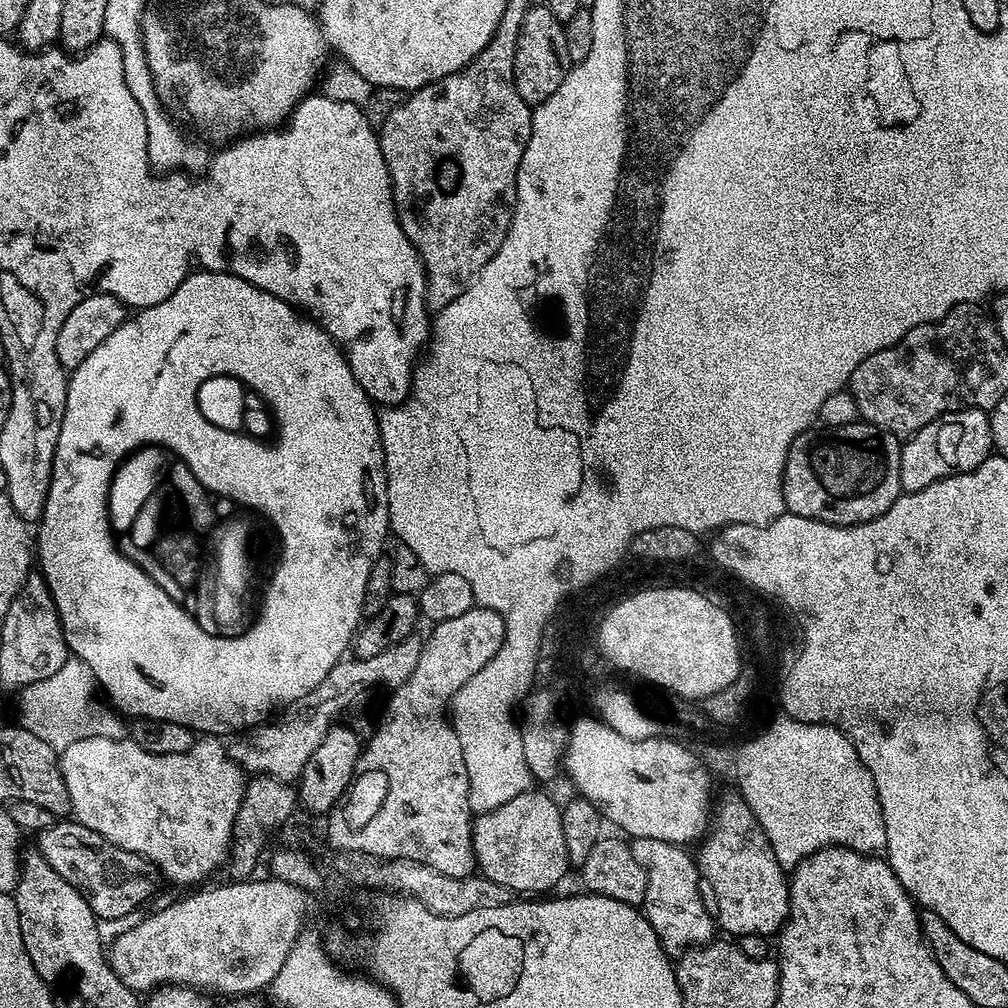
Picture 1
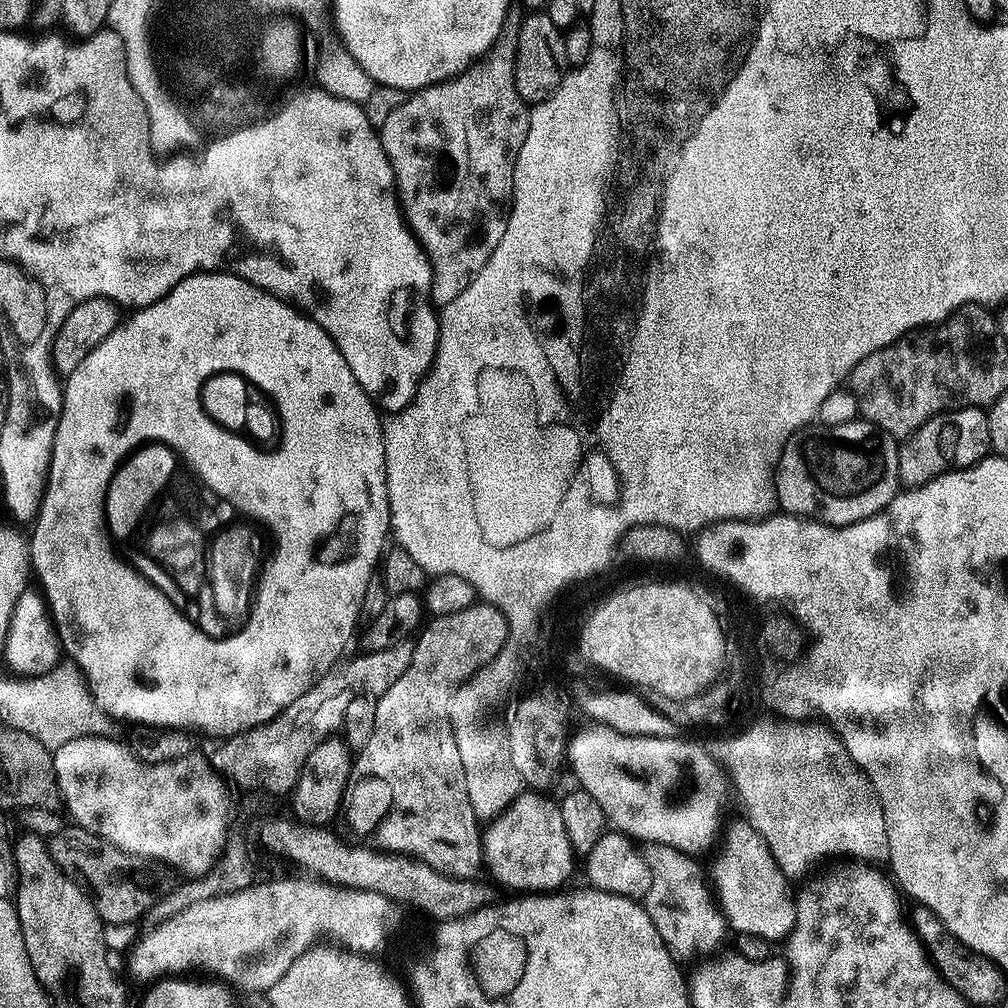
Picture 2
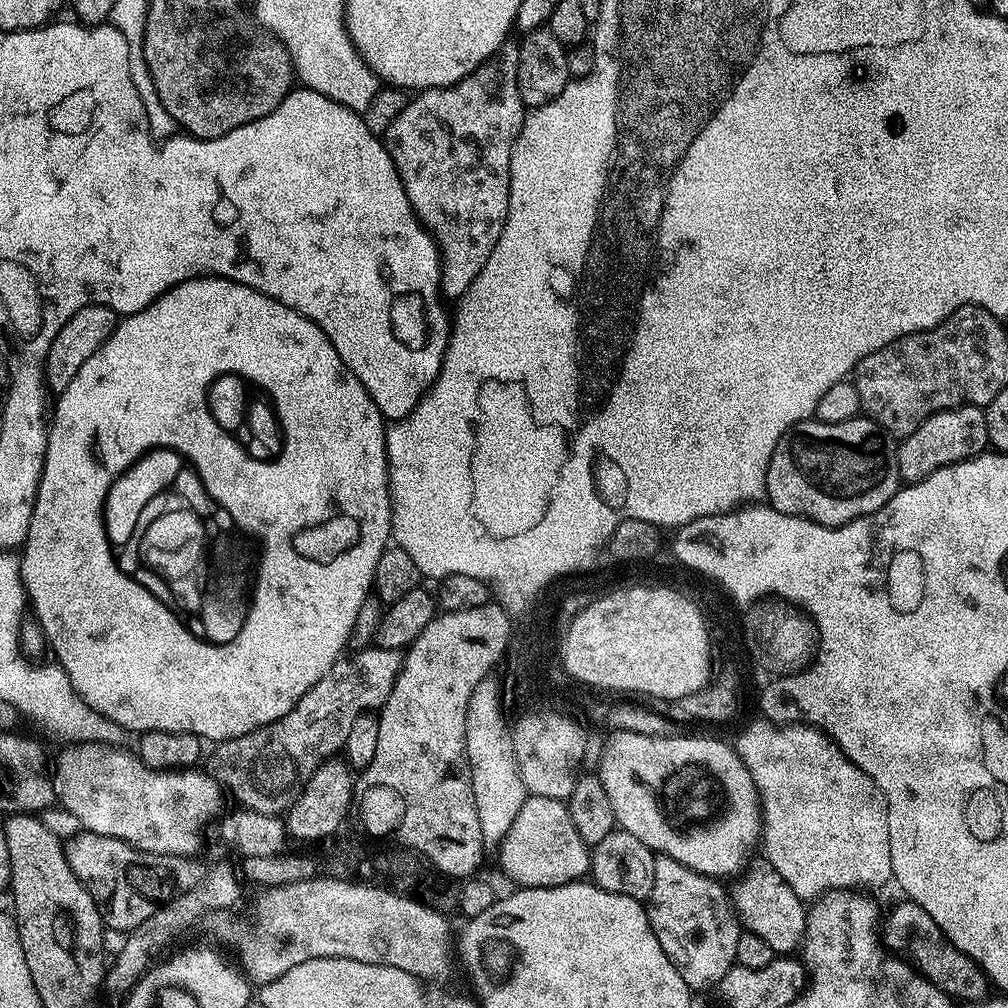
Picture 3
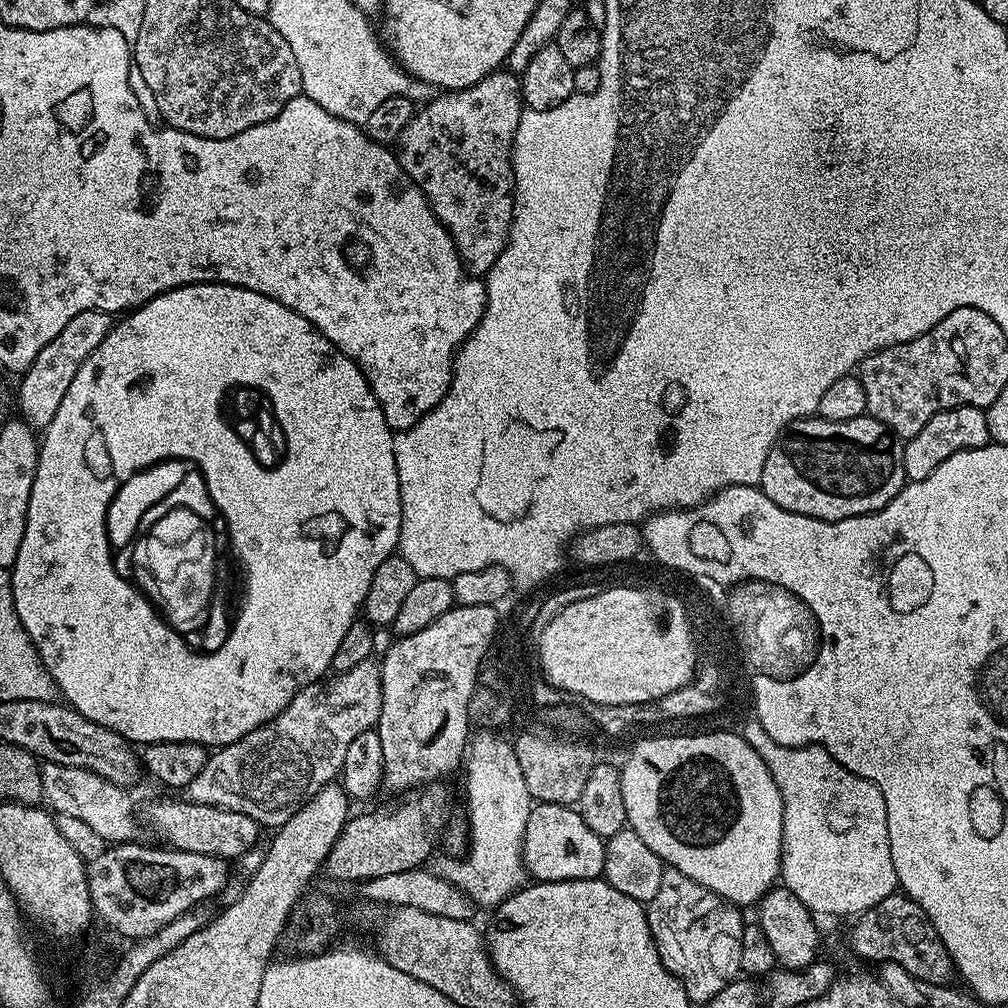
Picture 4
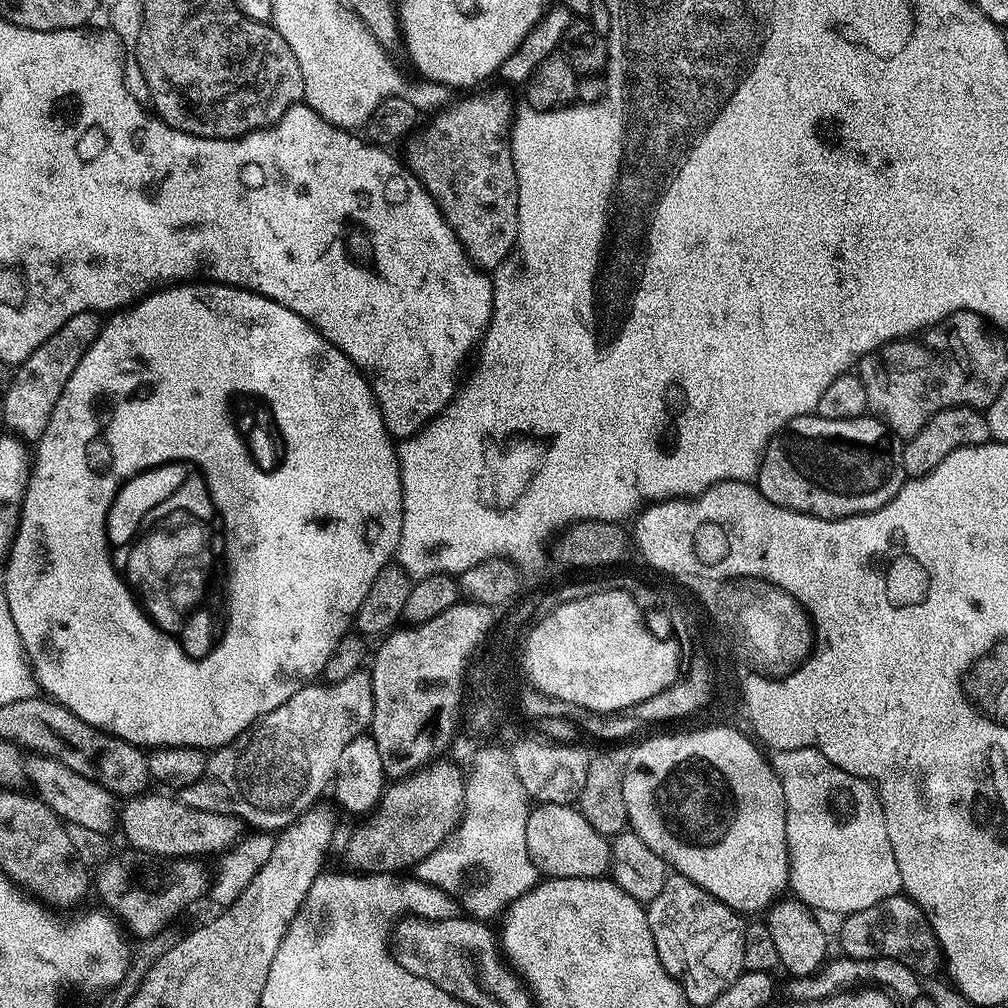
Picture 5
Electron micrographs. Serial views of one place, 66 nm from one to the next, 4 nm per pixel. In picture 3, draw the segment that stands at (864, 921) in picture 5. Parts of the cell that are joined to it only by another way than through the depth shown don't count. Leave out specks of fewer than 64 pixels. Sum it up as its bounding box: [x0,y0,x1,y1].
[883,898,990,1002]

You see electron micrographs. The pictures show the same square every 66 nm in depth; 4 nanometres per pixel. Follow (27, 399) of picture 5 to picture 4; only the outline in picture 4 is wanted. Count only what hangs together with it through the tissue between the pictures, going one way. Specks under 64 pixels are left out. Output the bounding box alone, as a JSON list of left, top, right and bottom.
[14,310,113,430]

